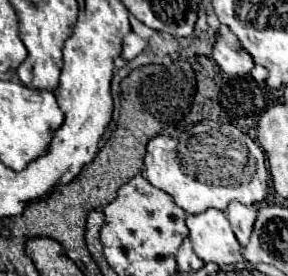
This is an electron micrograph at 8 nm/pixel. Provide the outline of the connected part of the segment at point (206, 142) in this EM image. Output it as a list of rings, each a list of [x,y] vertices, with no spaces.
[[[201,121],[191,129],[171,135],[157,135],[147,145],[145,179],[163,189],[189,215],[213,207],[225,211],[231,201],[243,205],[259,203],[267,197],[267,167],[263,149],[229,123]]]

